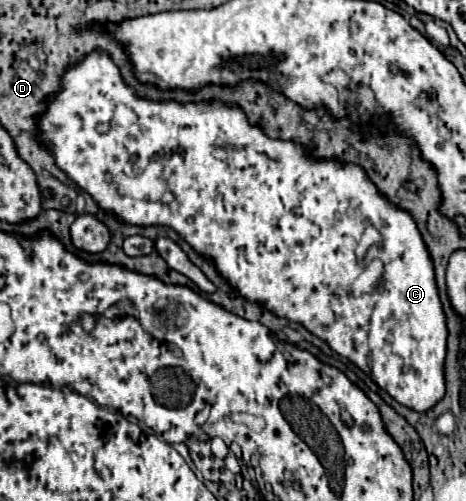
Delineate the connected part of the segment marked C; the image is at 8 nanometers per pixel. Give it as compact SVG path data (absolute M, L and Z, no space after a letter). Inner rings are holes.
M90 53L74 69L70 69L70 71L64 73L64 89L62 89L62 93L58 97L54 97L48 103L48 111L46 111L46 115L40 121L38 141L44 143L52 151L52 155L56 159L56 165L62 171L66 171L68 177L74 183L78 183L86 193L90 193L104 211L114 213L124 223L132 223L132 225L166 225L166 227L174 229L200 255L214 259L218 273L224 273L224 277L236 287L236 291L242 297L246 297L248 301L260 301L270 311L274 311L276 315L286 317L290 321L302 323L310 333L314 333L316 337L324 339L338 355L342 355L342 357L350 359L352 363L356 363L366 375L370 375L398 403L402 403L402 405L406 405L406 407L410 407L414 411L428 411L430 407L434 407L444 397L444 357L446 357L446 335L448 335L448 331L446 331L446 317L444 317L444 311L442 311L442 305L440 305L440 297L438 297L438 289L436 289L436 281L434 281L434 267L432 267L430 253L428 253L428 249L426 249L426 245L422 241L422 235L420 235L414 219L406 211L400 211L394 205L388 205L388 201L376 191L374 183L368 181L368 177L362 171L362 167L356 167L356 165L340 165L336 161L326 161L326 159L314 159L304 145L296 145L292 141L276 141L276 139L270 139L270 137L264 135L264 131L260 127L252 127L248 123L244 111L238 109L238 107L232 109L232 107L226 107L222 103L186 103L186 105L180 105L180 103L174 103L174 101L168 101L168 103L152 103L152 101L140 99L140 97L136 97L132 93L132 89L128 89L124 85L118 67L104 53ZM118 103L124 103L126 107L130 107L138 115L138 121L134 125L130 125L130 127L110 125L110 129L106 133L98 133L96 127L100 123L110 123L112 121L114 109L116 109ZM132 155L136 155L138 163L130 163ZM148 161L160 161L162 163L162 167L164 167L162 177L168 181L170 191L164 193L158 201L148 201L148 199L136 201L136 199L132 199L128 195L120 195L118 181L116 181L118 171L130 171L128 177L134 177L134 173L136 175L142 173L142 169L146 167ZM368 225L374 225L380 231L382 241L376 243L376 245L372 245L368 249L364 261L360 263L356 259L356 247L358 247L358 241L360 241L360 237L362 237L362 233L364 233L364 229ZM374 257L378 257L384 263L384 275L378 279L376 287L370 293L364 293L360 297L354 297L352 295L352 283L354 283L354 279L364 271L364 267Z

